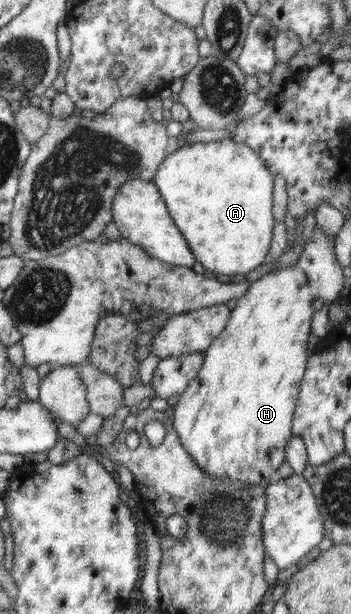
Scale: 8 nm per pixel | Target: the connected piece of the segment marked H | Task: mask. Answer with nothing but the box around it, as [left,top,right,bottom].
[173,266,316,484]

